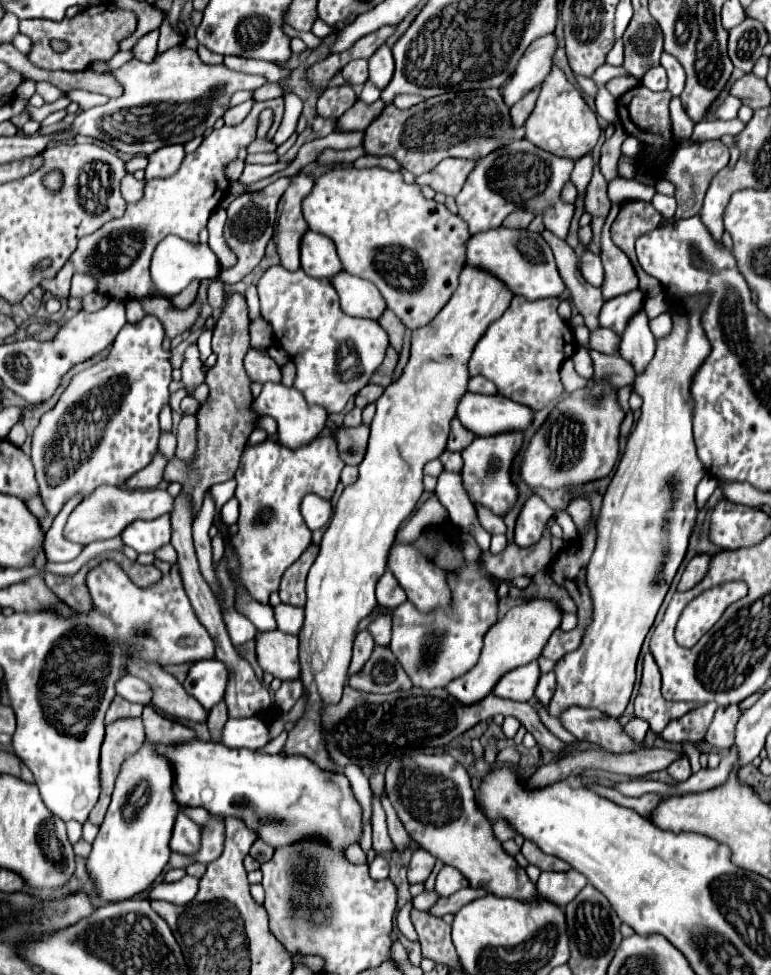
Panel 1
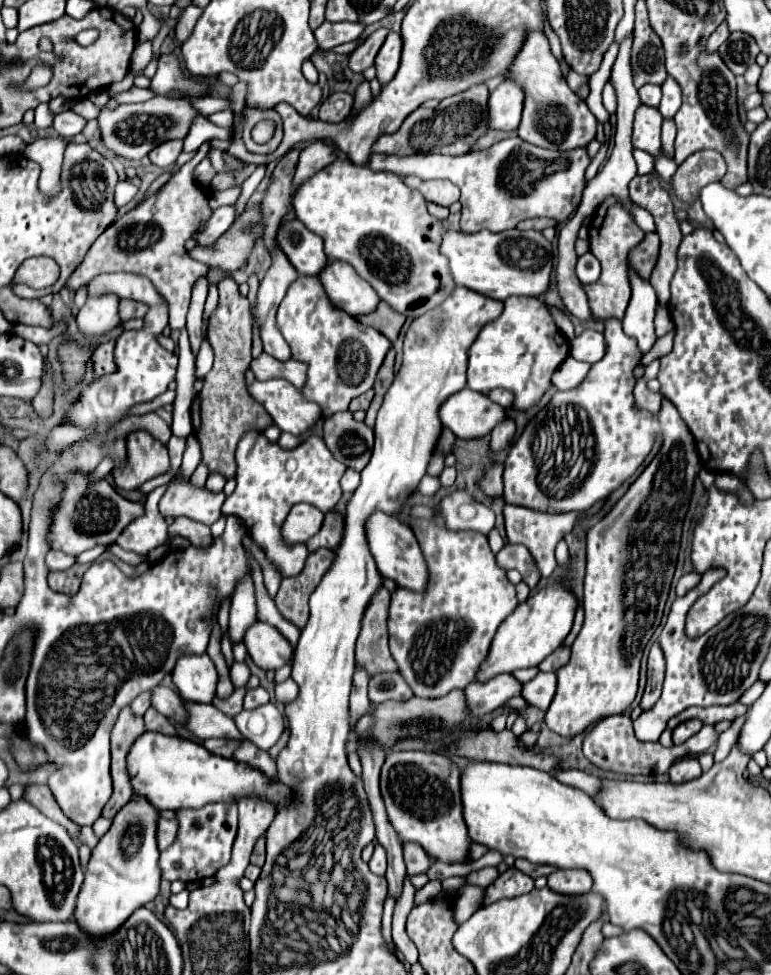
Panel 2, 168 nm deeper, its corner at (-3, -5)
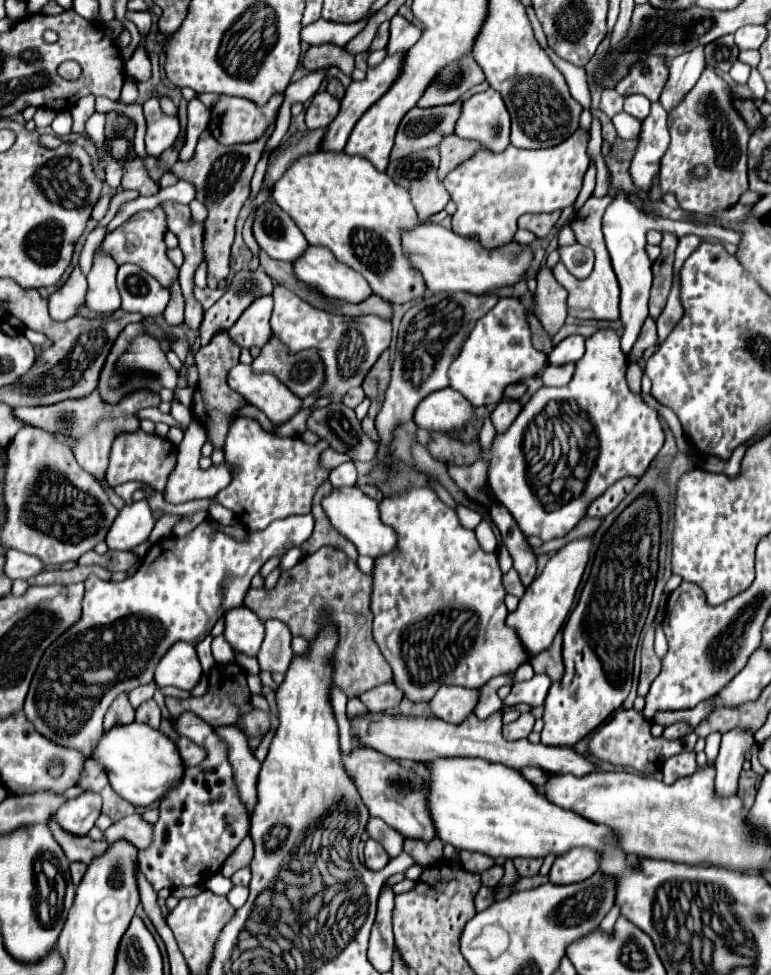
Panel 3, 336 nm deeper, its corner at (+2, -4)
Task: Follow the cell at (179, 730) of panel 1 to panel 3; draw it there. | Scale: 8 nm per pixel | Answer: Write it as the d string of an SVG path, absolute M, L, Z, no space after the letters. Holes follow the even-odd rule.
M147 700L145 704L141 704L141 706L137 708L135 720L137 720L137 722L145 722L145 724L149 724L151 728L159 728L161 710L159 710L159 706L155 704L155 700Z

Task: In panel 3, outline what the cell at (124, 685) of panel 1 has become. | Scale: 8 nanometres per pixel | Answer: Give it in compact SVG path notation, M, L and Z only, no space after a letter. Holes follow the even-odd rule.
M183 712L175 720L175 730L205 746L207 758L191 772L185 772L181 784L161 800L153 844L145 852L139 852L139 870L157 892L171 886L203 886L249 834L249 814L237 796L225 744L217 738L213 726L193 716L193 712Z

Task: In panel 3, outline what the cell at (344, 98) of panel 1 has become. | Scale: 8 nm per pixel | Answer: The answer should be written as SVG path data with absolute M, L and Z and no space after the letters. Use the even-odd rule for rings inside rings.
M317 92L311 100L311 106L307 108L305 124L311 130L325 128L337 116L337 112L339 112L339 100L329 92Z

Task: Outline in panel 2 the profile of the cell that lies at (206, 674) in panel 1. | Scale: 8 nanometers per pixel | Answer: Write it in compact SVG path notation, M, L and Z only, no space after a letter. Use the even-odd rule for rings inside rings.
M206 653L184 655L176 661L172 669L172 681L184 701L210 703L216 693L218 673Z

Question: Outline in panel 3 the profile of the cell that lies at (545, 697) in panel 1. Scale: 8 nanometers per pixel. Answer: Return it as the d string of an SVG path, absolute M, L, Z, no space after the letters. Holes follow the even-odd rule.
M535 674L527 682L513 684L509 696L503 700L505 706L517 706L517 704L529 704L531 708L543 706L543 700L549 692L551 678L547 674Z

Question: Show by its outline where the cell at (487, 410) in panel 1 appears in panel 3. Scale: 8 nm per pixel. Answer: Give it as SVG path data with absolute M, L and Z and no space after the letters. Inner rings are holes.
M453 388L429 394L415 410L415 424L431 432L453 432L465 428L475 418L475 408Z

